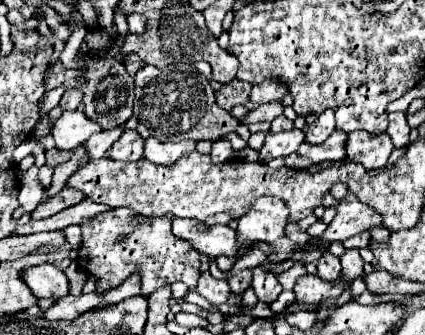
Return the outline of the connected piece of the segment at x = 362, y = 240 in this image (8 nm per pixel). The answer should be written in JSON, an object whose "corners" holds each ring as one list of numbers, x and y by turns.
{"corners":[[368,230,361,232,345,241,343,241,343,245,346,249,348,248,364,248,368,247,370,243,370,233]]}

